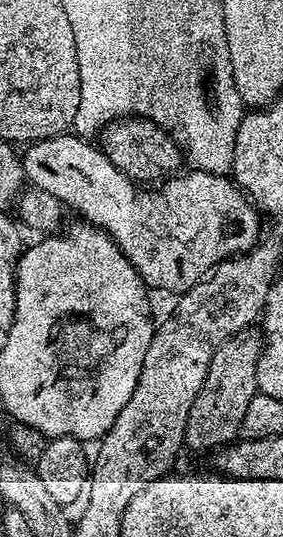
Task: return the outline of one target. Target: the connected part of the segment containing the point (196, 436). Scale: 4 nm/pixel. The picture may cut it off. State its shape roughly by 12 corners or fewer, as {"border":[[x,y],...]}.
{"border":[[253,327],[218,347],[188,414],[187,449],[239,439],[259,395]]}

